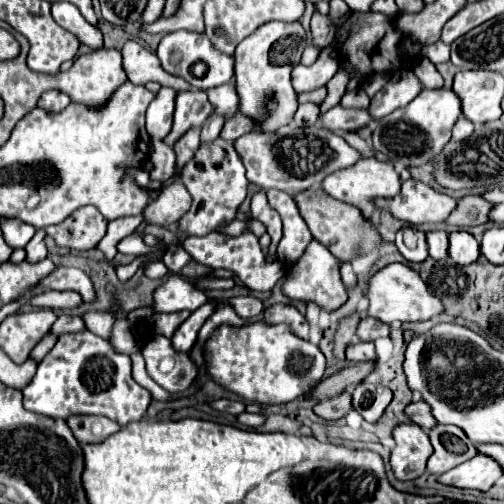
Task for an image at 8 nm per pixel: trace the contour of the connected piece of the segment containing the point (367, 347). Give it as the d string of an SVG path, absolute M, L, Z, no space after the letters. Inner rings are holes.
M362 342L358 346L348 346L346 350L346 358L352 360L352 362L368 362L368 360L376 360L376 350L374 350L374 344L368 344L368 342Z

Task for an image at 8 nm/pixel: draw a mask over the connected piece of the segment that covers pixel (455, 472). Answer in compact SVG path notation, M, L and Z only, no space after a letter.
M476 454L472 460L466 460L464 464L440 474L436 480L446 486L486 492L496 484L500 476L502 476L502 468L496 462L492 462L492 458L484 454Z

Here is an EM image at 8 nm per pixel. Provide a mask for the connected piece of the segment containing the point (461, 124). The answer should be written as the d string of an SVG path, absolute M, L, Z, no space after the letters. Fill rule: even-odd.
M462 116L452 128L452 140L466 140L472 134L472 130L474 130L474 124Z

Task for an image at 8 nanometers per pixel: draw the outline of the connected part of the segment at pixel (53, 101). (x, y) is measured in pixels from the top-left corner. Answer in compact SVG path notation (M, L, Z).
M48 90L42 94L38 106L48 108L48 110L64 110L70 104L70 96L60 90Z

